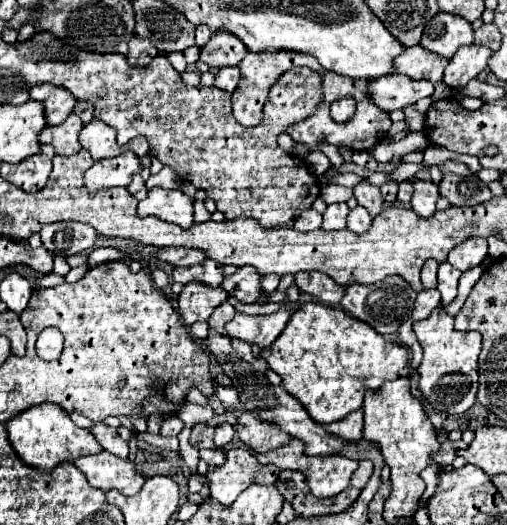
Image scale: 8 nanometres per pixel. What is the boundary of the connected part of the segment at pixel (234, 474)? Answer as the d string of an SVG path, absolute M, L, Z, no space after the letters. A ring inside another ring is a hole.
M234 448L226 456L224 466L210 466L206 472L210 498L222 506L230 506L250 484L276 484L280 470L258 464L250 450Z

